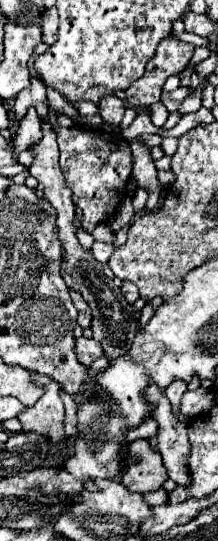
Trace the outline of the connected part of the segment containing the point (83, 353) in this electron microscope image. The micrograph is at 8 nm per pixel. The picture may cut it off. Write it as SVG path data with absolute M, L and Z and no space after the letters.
M84 336L76 338L76 356L78 356L80 364L90 366L90 364L92 364L96 358L100 358L102 354L104 354L104 352L102 352L102 348L100 348L100 344L98 344L96 340L84 338Z

